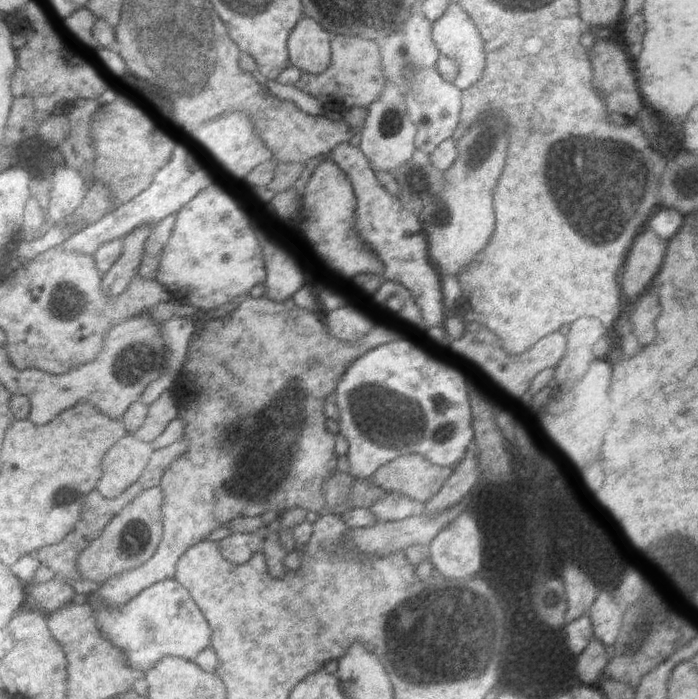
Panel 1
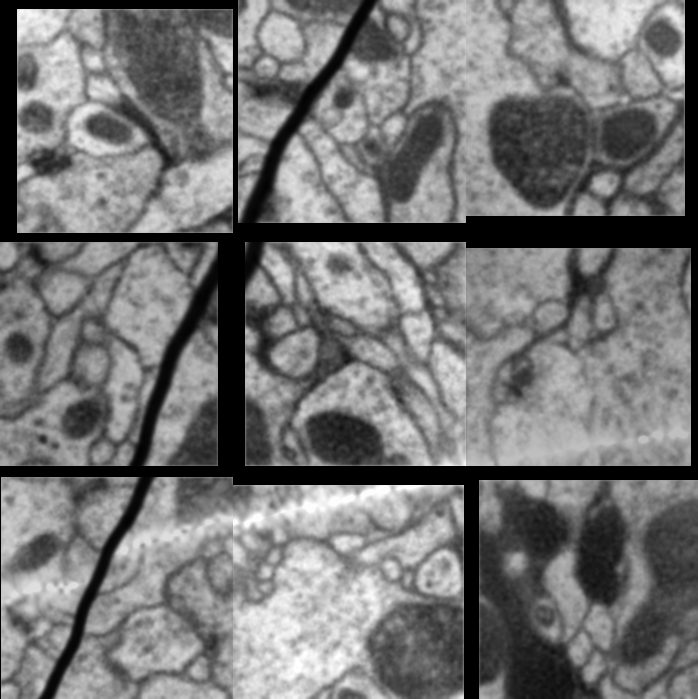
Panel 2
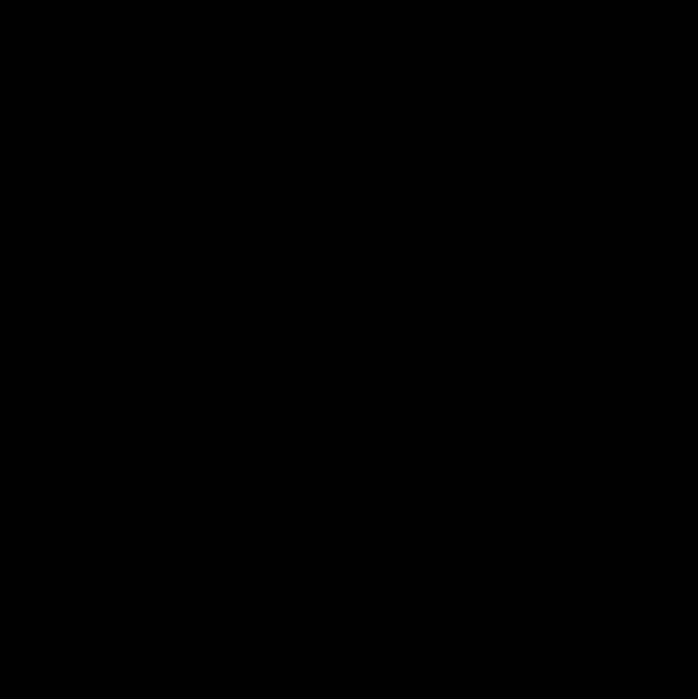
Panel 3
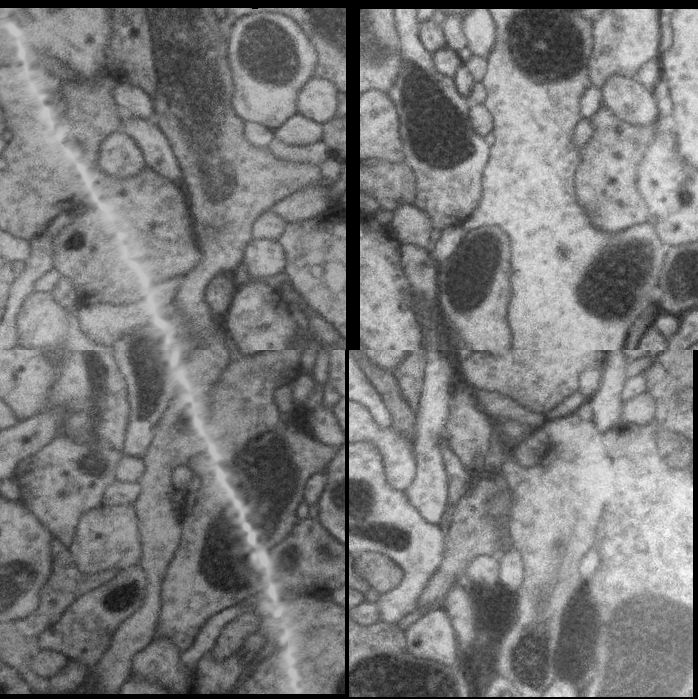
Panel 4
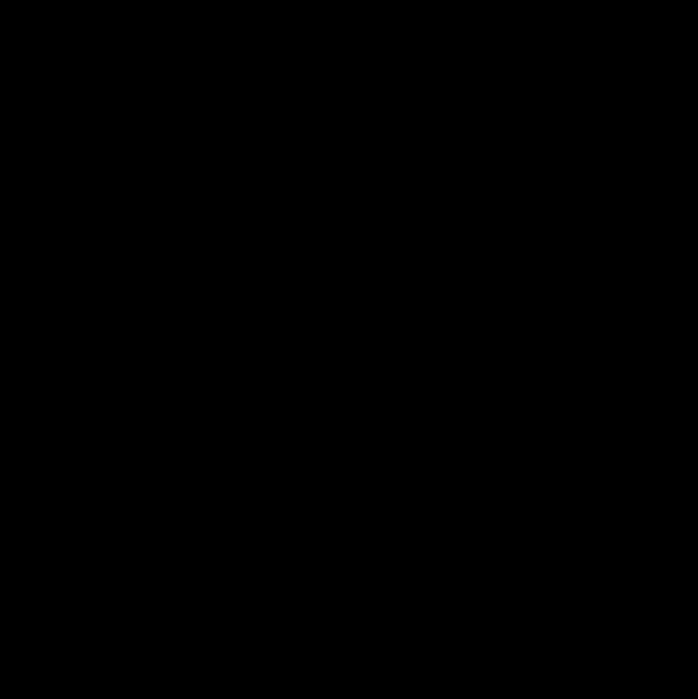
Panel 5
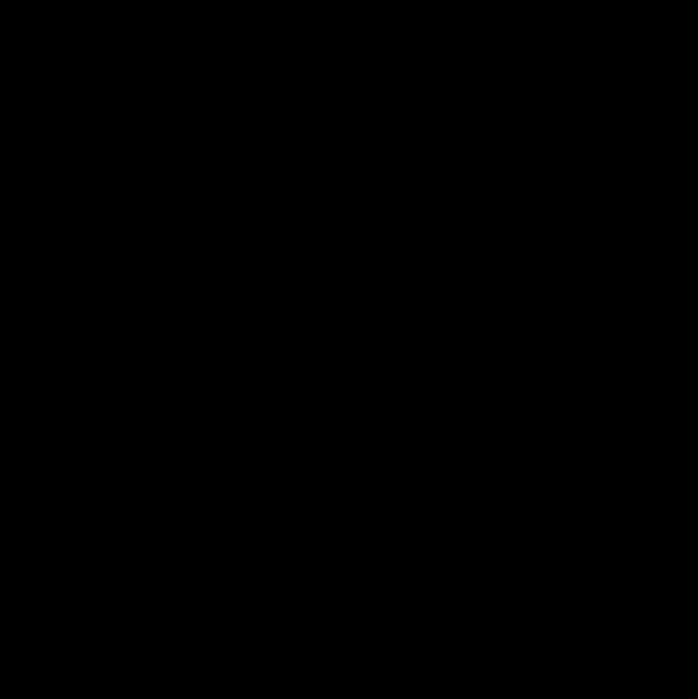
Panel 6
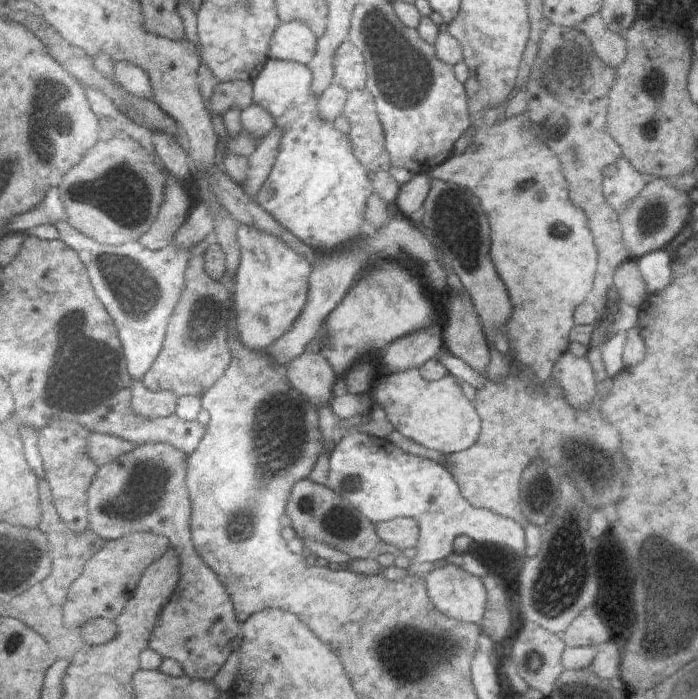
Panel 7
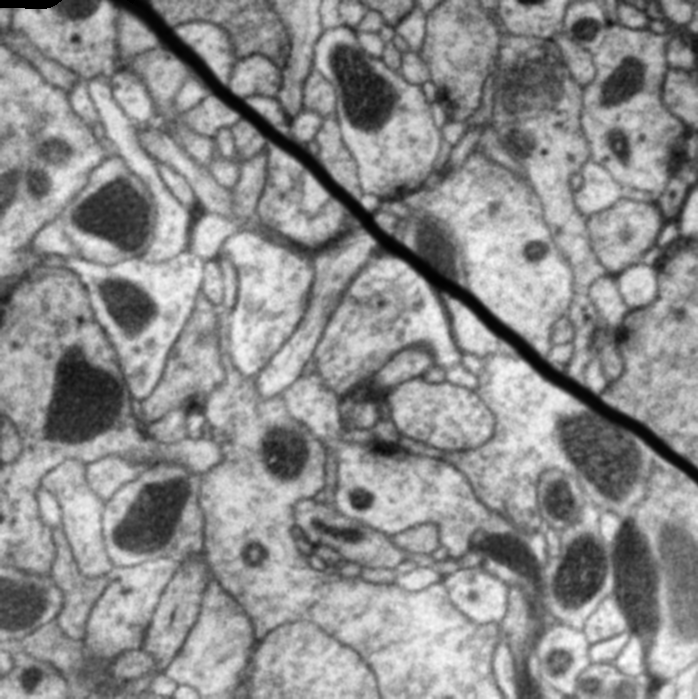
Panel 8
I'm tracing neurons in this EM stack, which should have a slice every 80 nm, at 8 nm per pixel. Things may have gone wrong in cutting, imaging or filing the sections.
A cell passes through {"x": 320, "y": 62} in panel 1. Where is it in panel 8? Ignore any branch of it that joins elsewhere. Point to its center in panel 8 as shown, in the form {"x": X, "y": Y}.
{"x": 254, "y": 76}

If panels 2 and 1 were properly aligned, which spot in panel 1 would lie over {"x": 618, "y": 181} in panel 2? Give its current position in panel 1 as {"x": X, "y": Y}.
{"x": 673, "y": 228}

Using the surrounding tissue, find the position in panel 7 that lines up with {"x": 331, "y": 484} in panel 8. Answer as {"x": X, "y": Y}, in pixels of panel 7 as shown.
{"x": 319, "y": 470}

